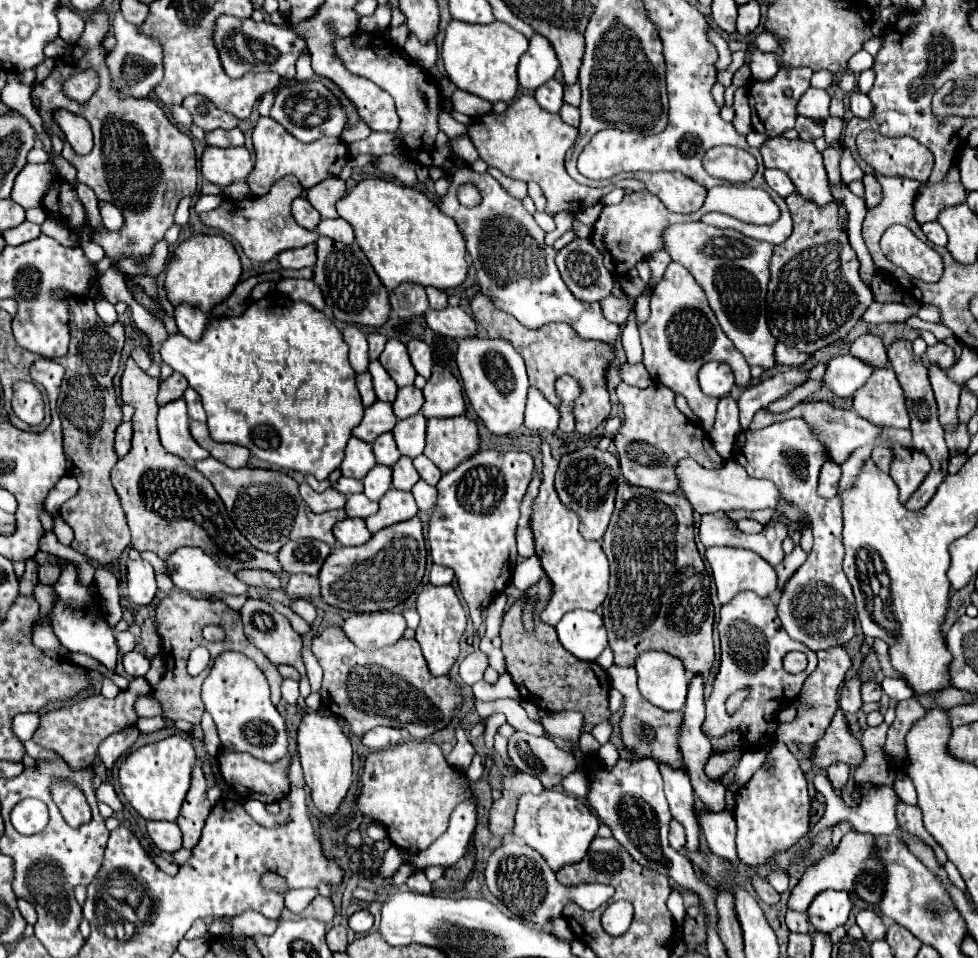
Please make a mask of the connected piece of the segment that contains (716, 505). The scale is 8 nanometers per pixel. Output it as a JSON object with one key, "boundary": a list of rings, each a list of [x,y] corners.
{"boundary":[[[686,458],[686,460],[682,460],[682,464],[678,464],[676,476],[680,480],[680,490],[684,492],[684,496],[688,498],[688,502],[692,504],[692,508],[698,514],[712,514],[718,510],[730,512],[730,510],[738,510],[738,508],[744,508],[744,510],[770,508],[778,516],[782,516],[776,508],[778,490],[774,488],[774,484],[770,484],[768,480],[756,480],[756,478],[748,476],[748,472],[734,458],[730,458],[726,462],[726,466],[720,470],[706,470],[692,458]]]}

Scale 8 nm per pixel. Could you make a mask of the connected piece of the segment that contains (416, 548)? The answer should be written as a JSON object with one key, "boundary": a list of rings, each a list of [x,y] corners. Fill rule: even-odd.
{"boundary":[[[418,518],[404,520],[402,524],[392,524],[390,528],[382,528],[376,534],[372,534],[372,540],[368,540],[362,546],[356,548],[336,548],[330,552],[326,562],[322,564],[322,570],[318,574],[320,580],[320,596],[326,604],[348,610],[348,612],[378,612],[388,610],[382,606],[398,606],[402,600],[406,600],[416,586],[420,584],[426,570],[426,546],[422,536],[422,524]]]}

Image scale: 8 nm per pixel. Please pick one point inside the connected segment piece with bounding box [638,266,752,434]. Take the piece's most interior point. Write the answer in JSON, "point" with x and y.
{"point":[682,333]}

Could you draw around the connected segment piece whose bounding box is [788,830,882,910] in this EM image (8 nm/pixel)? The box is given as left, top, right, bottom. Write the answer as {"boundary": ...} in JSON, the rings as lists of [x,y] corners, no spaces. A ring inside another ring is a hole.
{"boundary":[[[852,830],[846,834],[836,848],[834,854],[822,858],[818,864],[810,866],[798,886],[792,890],[788,908],[790,910],[808,910],[812,900],[822,890],[846,890],[850,894],[858,894],[862,900],[878,904],[878,896],[882,894],[882,864],[874,860],[874,836],[872,834],[860,834]]]}

